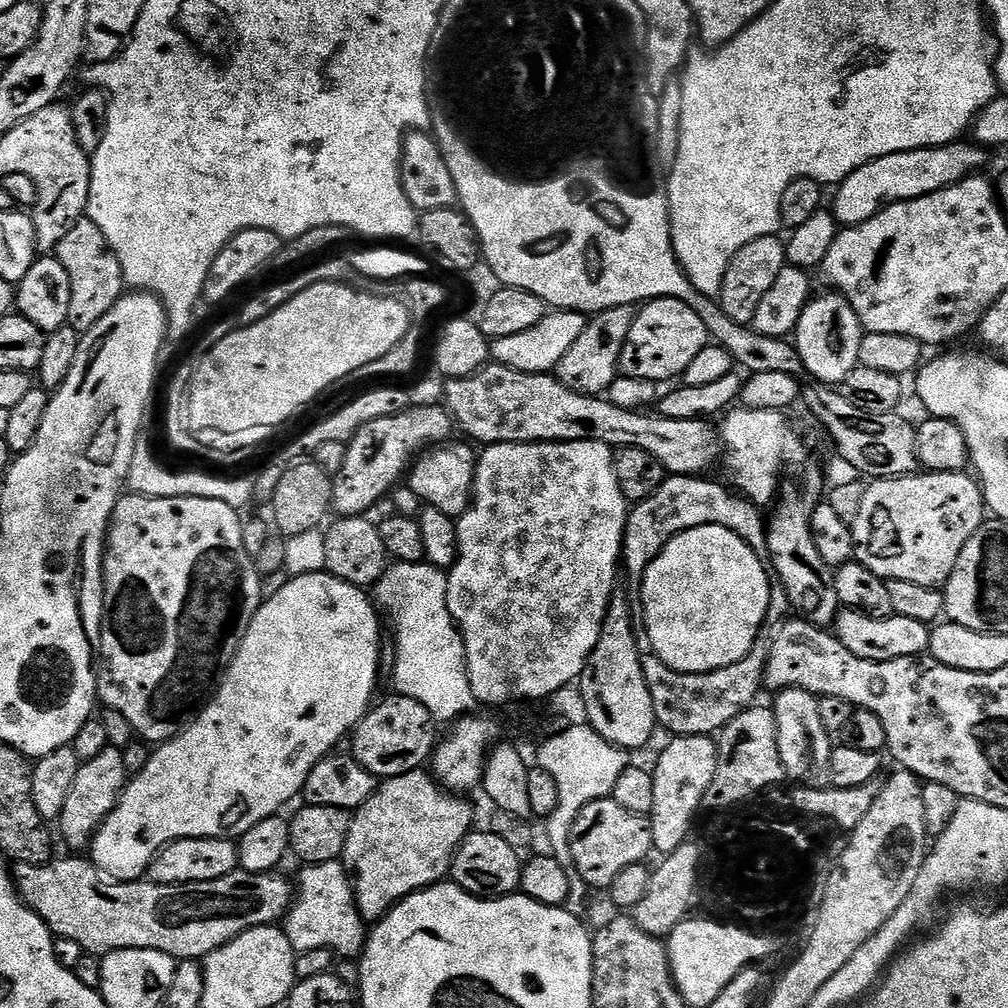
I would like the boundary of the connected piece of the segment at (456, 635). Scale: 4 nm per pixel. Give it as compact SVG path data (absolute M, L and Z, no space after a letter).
M427 562L393 563L374 585L375 603L386 616L388 611L396 627L395 691L401 696L422 702L422 706L430 710L432 719L437 722L467 717L477 707L468 677L468 655L464 653L464 640L446 602L447 589L447 575Z

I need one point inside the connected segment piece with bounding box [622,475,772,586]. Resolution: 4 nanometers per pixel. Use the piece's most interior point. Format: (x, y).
(682, 502)

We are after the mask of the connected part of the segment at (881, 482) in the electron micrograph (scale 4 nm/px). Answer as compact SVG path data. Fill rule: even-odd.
M967 471L925 472L892 479L873 479L868 484L866 498L858 522L851 524L855 559L862 566L874 570L885 582L901 580L918 582L918 586L940 588L947 584L958 554L974 538L974 534L986 523L986 505L980 485Z

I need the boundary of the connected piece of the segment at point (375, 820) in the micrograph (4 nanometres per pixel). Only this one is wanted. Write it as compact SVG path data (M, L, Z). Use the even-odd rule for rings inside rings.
M417 770L415 772L407 772L401 776L387 777L377 787L376 793L362 807L355 809L352 825L350 826L350 834L346 838L342 863L348 872L348 879L352 881L352 893L356 895L356 905L360 907L360 914L365 921L375 922L381 920L395 904L399 904L407 896L413 896L416 892L423 892L425 888L430 888L433 884L441 883L451 873L452 860L455 858L457 850L460 849L460 843L468 837L468 833L473 831L474 828L474 824L472 824L472 808L464 800L467 799L463 795L453 794L441 787L427 771Z

